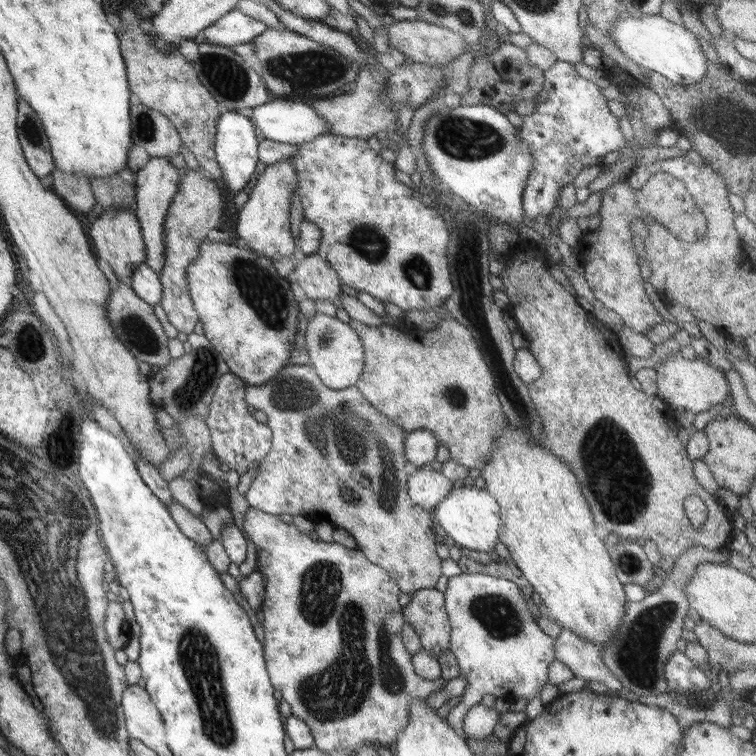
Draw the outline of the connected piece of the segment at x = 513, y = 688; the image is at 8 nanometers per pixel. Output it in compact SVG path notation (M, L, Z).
M459 573L447 580L444 595L444 607L450 626L449 651L457 661L460 675L467 682L460 701L450 708L445 723L457 736L465 739L463 715L471 706L480 702L483 695L496 698L535 698L544 684L548 683L548 666L554 661L553 639L547 636L529 614L522 594L516 584L504 578L495 578L486 574Z

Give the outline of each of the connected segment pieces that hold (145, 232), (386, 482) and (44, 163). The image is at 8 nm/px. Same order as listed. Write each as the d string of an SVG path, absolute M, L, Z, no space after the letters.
M151 156L145 163L145 166L137 170L135 174L136 181L132 185L135 190L135 198L132 203L134 215L140 224L139 228L147 256L144 263L156 273L159 273L159 270L161 270L162 254L165 252L165 245L161 241L162 224L163 220L165 220L165 214L167 214L167 208L169 208L169 202L171 202L171 198L173 198L173 194L177 190L177 184L179 183L177 178L177 170L167 160L167 157Z
M285 364L283 368L279 370L279 373L268 382L265 382L265 384L261 386L247 386L244 397L247 405L252 406L255 410L261 410L261 412L265 414L267 417L266 425L272 432L270 450L259 462L257 475L255 475L255 478L251 481L247 492L243 494L243 498L248 506L260 510L265 514L280 516L286 519L299 514L311 520L313 523L319 523L320 521L329 522L333 527L342 528L345 532L348 532L356 542L355 548L361 551L369 562L385 570L393 579L393 582L396 582L396 586L401 593L411 596L411 594L417 590L434 588L437 578L441 576L441 560L437 557L437 553L435 553L436 542L433 540L434 530L431 529L431 512L427 512L427 510L423 510L423 508L419 508L419 506L413 504L407 494L406 482L408 474L412 471L409 469L409 465L404 456L405 432L402 428L390 422L385 415L375 410L371 404L368 404L367 399L359 393L359 390L357 390L355 386L345 388L344 390L330 390L326 388L318 380L310 364Z
M17 96L16 127L17 140L25 162L33 174L42 180L54 169L53 159L49 153L49 141L41 126L41 119L19 96Z

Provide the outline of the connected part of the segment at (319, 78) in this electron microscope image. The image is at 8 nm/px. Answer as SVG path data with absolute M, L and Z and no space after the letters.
M266 28L251 44L259 61L259 76L265 88L279 98L307 103L313 99L347 94L354 85L357 69L335 49L307 39L307 37L287 29Z

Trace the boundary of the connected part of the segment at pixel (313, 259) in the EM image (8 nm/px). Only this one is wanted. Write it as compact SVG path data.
M317 254L298 256L293 271L286 276L290 284L299 286L307 298L315 301L328 300L336 306L341 302L341 278L335 274L335 270L321 260Z

